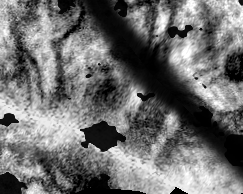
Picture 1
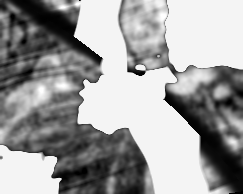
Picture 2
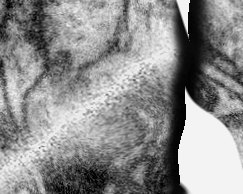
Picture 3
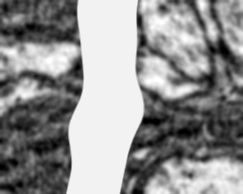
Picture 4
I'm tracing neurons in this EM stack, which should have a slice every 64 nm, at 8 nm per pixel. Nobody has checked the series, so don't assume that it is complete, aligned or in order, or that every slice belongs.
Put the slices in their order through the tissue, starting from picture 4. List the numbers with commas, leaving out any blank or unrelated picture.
4, 2, 3, 1

